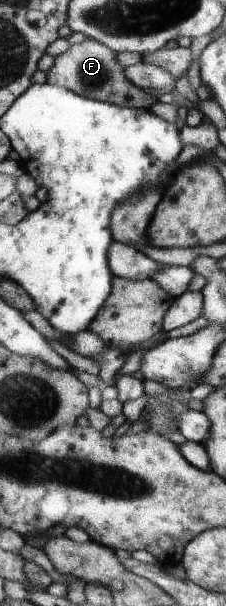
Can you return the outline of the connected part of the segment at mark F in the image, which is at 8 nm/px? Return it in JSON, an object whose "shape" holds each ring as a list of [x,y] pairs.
{"shape":[[[87,39],[71,44],[63,53],[54,57],[53,65],[46,71],[48,82],[75,92],[76,94],[137,109],[152,109],[156,104],[156,97],[146,89],[136,86],[125,72],[126,68],[118,62],[112,48],[98,42],[96,39]]]}

